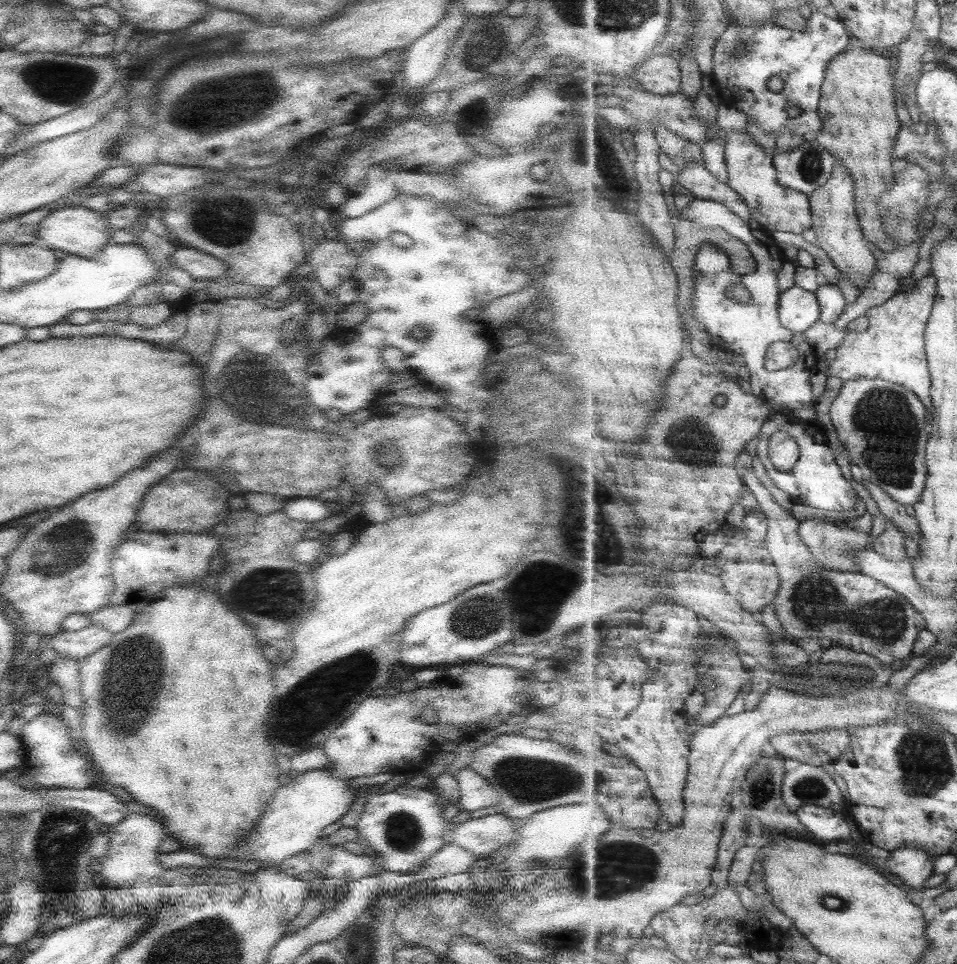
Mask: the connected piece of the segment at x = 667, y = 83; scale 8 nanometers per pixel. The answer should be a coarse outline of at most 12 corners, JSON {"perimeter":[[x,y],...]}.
{"perimeter":[[649,56],[633,77],[653,94],[682,90],[680,62]]}

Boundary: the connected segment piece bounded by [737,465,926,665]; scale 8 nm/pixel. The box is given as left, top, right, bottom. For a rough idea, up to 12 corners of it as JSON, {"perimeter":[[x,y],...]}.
{"perimeter":[[754,472],[738,473],[768,516],[782,581],[772,605],[796,640],[891,665],[926,630],[902,593],[825,570]]}

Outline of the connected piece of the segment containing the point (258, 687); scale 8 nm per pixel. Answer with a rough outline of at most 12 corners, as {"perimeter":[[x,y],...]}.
{"perimeter":[[201,580],[82,660],[80,749],[183,851],[280,787],[273,663]]}

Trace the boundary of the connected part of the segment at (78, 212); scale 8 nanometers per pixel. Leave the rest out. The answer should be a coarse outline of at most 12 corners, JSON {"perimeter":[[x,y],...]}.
{"perimeter":[[84,204],[58,208],[39,243],[93,258],[109,242],[107,215]]}

